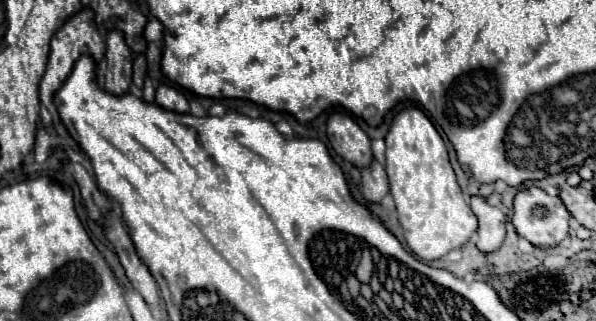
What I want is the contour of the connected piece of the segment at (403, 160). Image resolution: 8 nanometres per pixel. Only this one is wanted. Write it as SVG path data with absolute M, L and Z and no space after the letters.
M419 108L401 110L393 118L389 134L385 136L385 144L385 170L407 246L421 260L437 260L451 250L465 246L475 234L477 220L457 184L455 172L449 164L447 146L431 120Z

